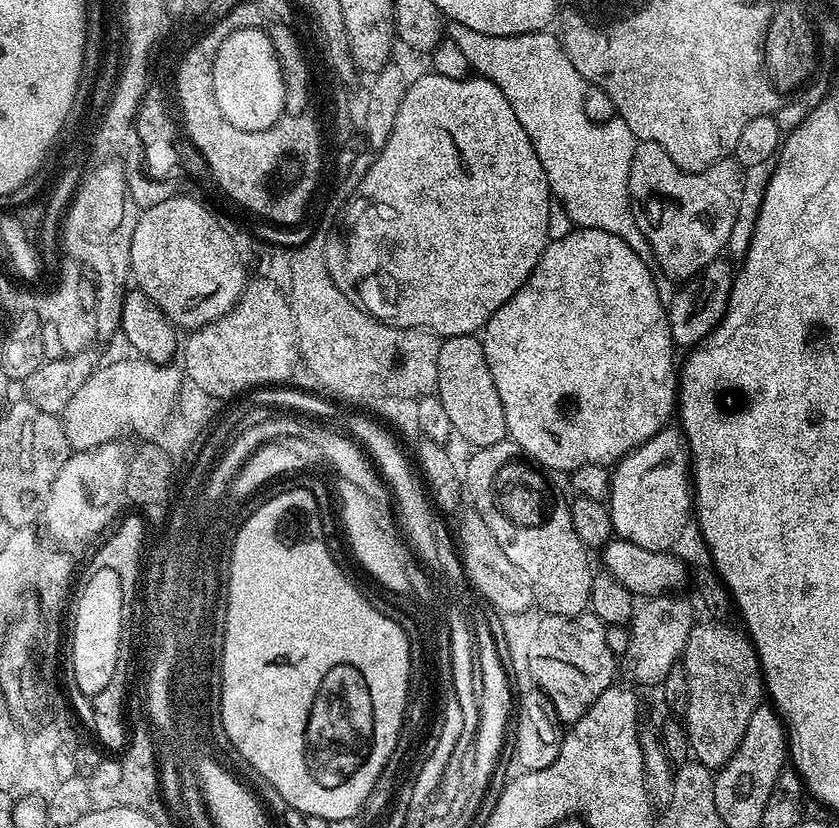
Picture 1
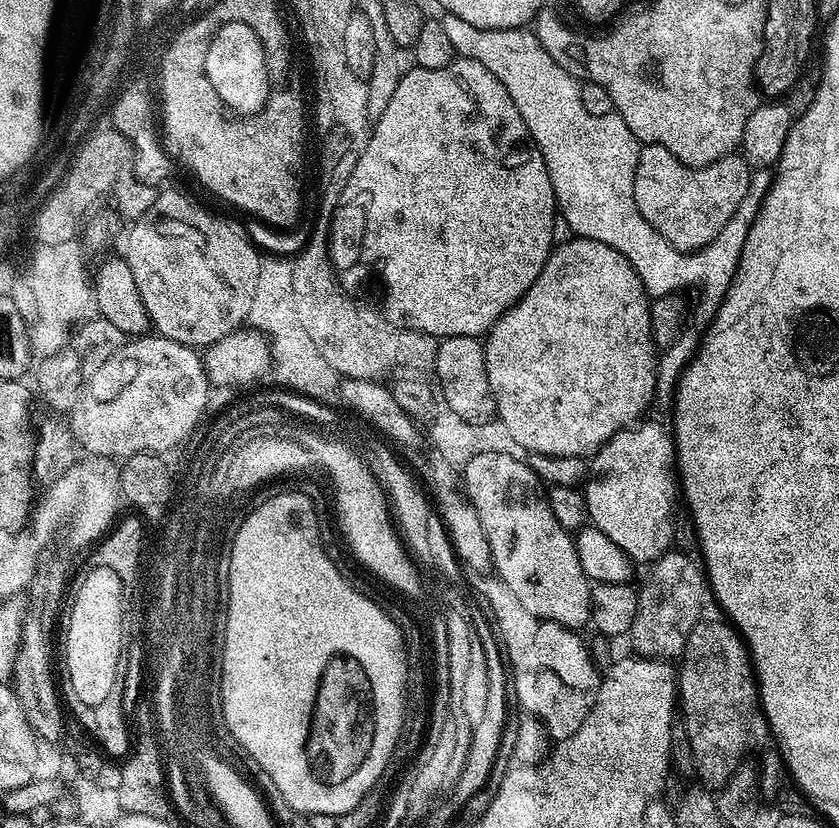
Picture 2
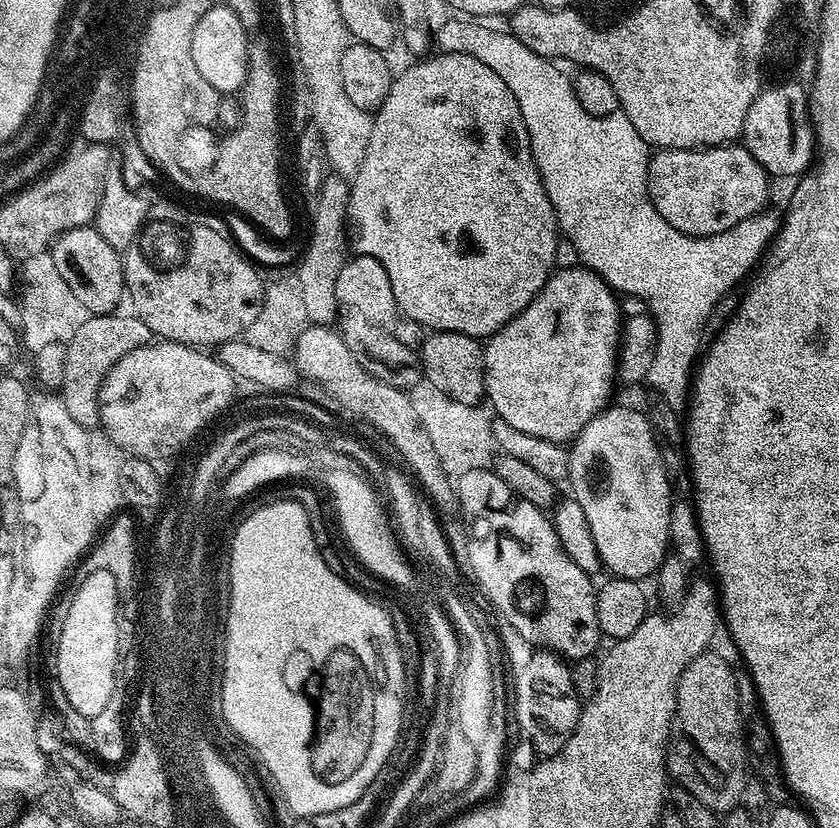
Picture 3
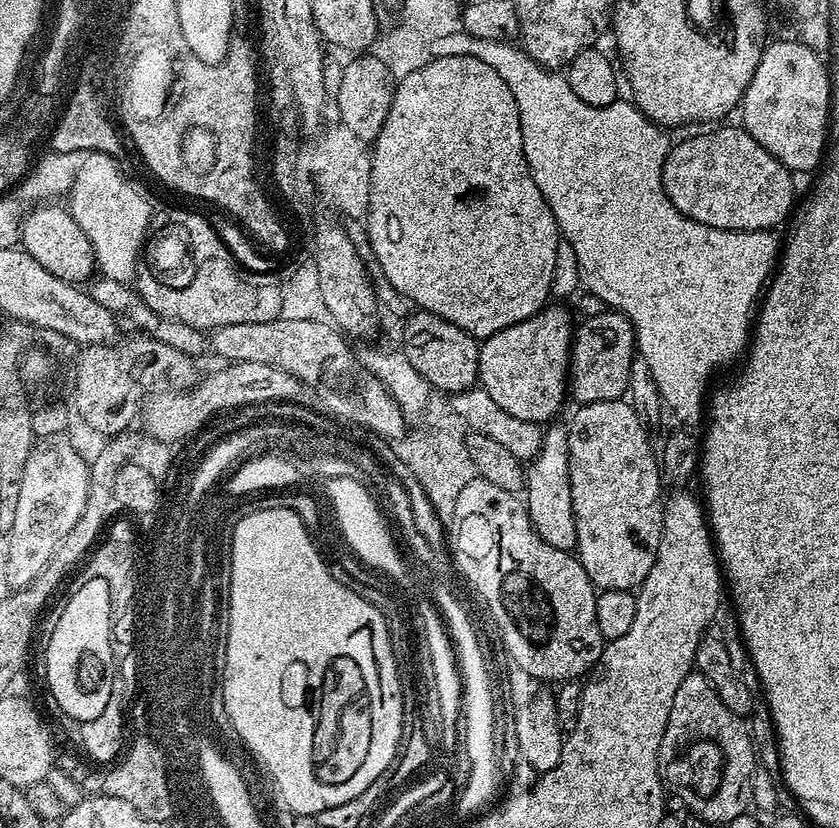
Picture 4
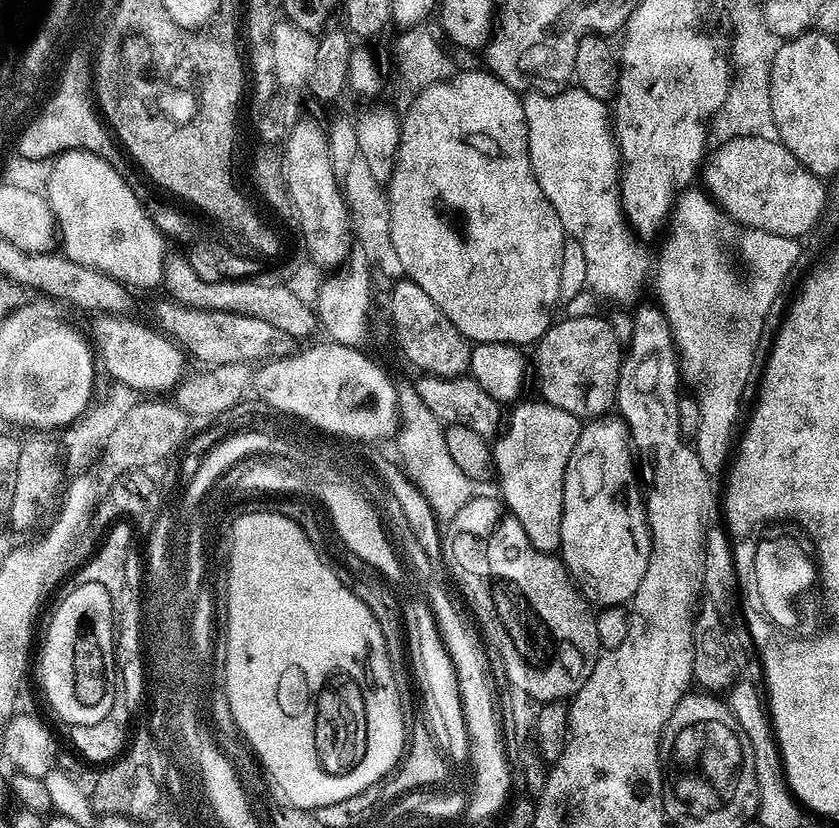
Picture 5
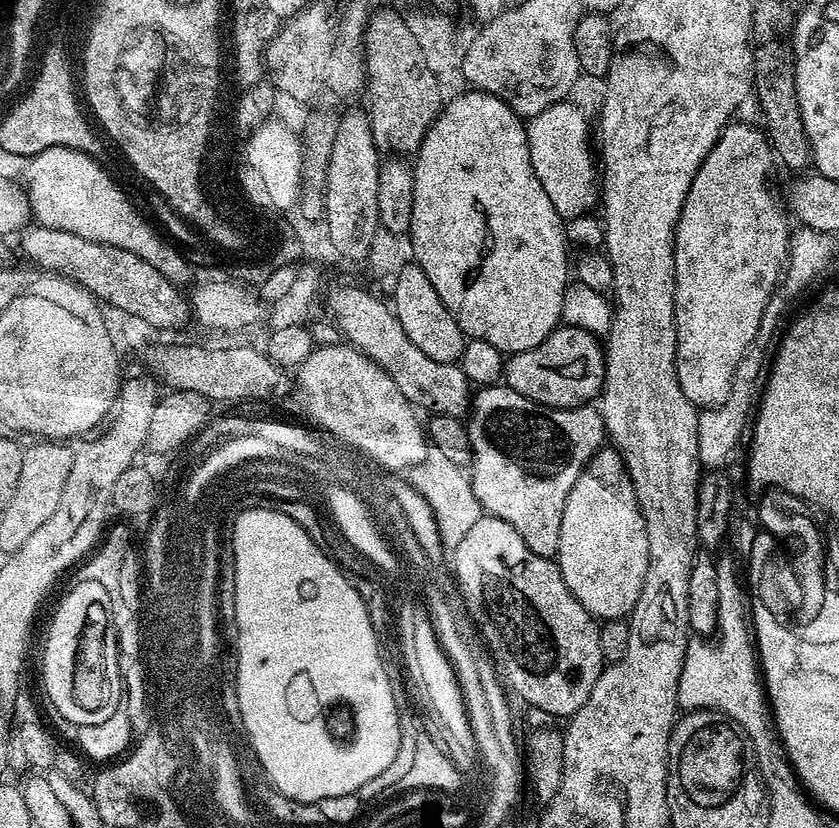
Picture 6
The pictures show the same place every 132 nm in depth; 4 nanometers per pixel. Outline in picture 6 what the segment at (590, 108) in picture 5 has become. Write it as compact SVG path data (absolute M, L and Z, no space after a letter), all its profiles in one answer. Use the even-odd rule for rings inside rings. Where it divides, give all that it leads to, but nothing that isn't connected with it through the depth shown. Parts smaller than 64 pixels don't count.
M572 102L552 104L542 114L531 117L527 121L528 149L530 162L534 166L534 174L538 174L538 182L542 182L542 190L550 194L550 202L554 202L554 210L570 221L593 211L592 203L598 200L598 164L594 159L594 144L588 141L588 120L572 105Z

